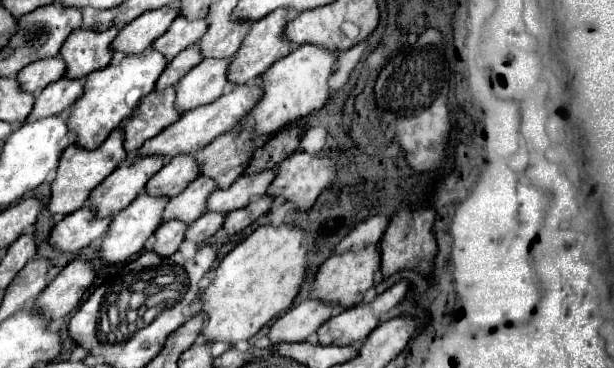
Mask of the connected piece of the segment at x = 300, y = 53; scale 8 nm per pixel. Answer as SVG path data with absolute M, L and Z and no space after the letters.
M301 44L289 56L277 60L261 76L263 98L259 100L255 110L251 110L253 128L261 134L275 134L281 128L297 122L299 118L305 118L307 114L321 110L331 96L329 78L335 72L337 60L339 60L337 50L327 50L315 44Z

